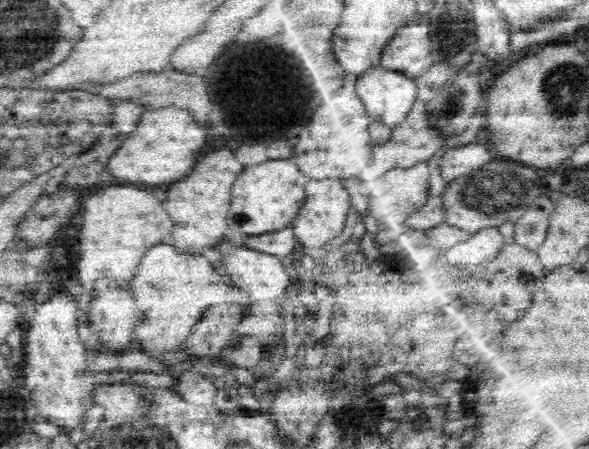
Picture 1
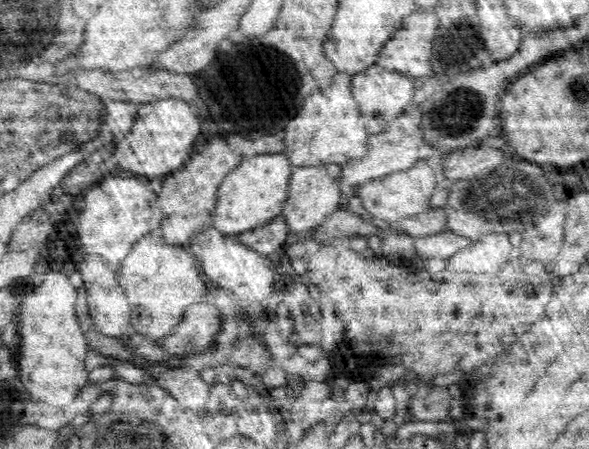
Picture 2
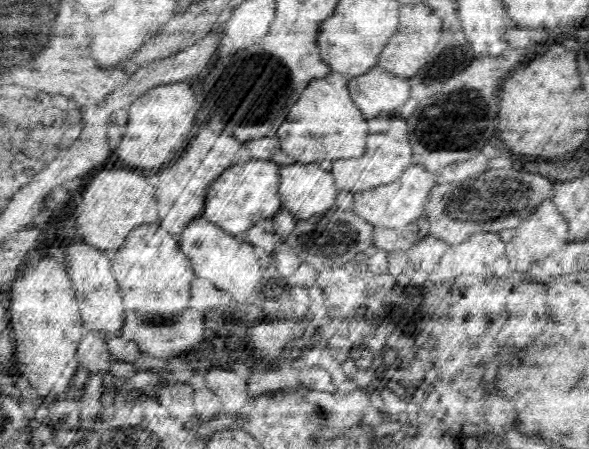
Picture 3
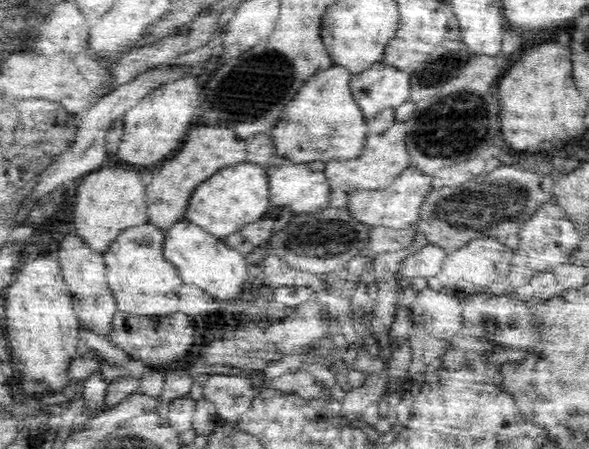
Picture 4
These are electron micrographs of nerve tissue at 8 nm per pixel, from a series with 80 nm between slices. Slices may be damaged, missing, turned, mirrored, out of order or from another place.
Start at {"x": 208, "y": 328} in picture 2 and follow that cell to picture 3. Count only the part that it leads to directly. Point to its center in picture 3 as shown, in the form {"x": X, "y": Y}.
{"x": 190, "y": 328}

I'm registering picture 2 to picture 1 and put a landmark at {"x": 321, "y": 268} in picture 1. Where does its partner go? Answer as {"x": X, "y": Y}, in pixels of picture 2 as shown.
{"x": 316, "y": 263}

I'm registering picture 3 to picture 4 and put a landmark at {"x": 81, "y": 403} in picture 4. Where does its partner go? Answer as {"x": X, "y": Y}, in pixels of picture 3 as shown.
{"x": 81, "y": 396}

